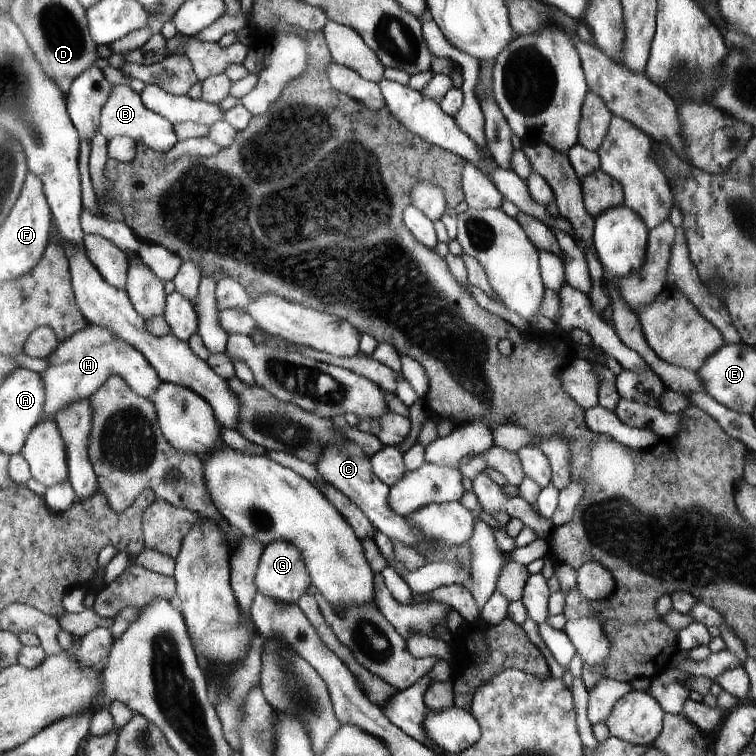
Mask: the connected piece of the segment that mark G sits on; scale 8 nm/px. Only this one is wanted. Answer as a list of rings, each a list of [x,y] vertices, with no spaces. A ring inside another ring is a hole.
[[[276,539],[265,546],[255,574],[257,592],[272,597],[275,601],[297,604],[313,584],[301,550],[290,541]]]

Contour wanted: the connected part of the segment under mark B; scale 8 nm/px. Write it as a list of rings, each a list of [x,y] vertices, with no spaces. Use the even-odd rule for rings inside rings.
[[[115,85],[109,101],[105,104],[101,130],[111,141],[115,136],[130,136],[136,144],[144,143],[155,151],[169,153],[181,140],[178,140],[174,123],[163,114],[148,108],[141,93],[130,85]]]

